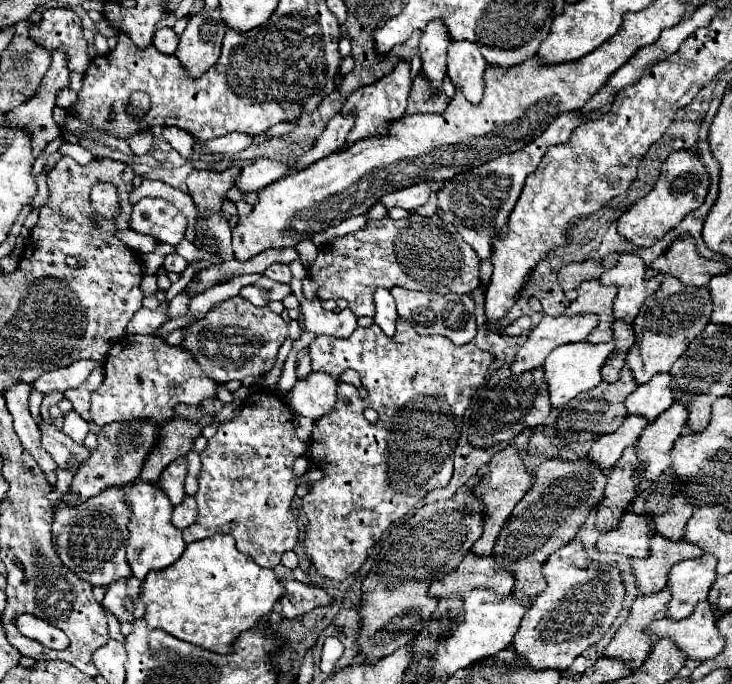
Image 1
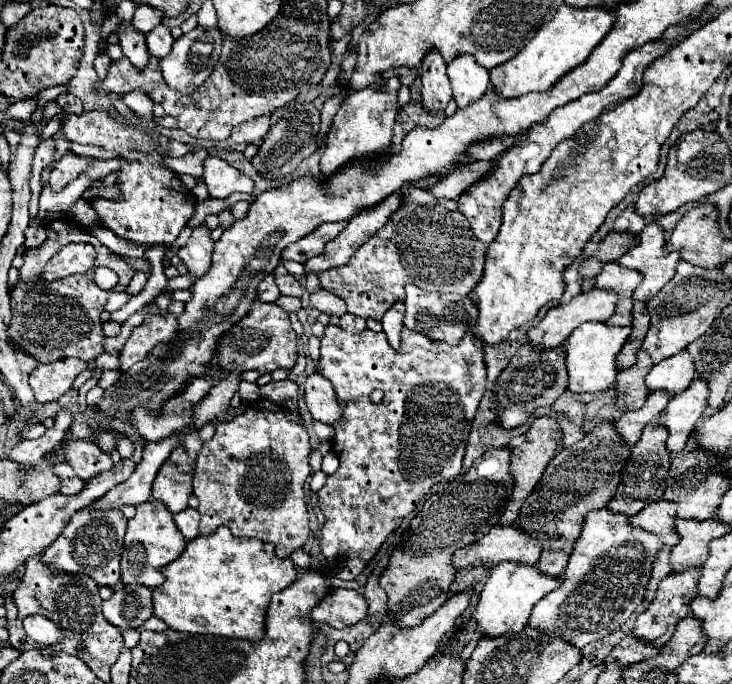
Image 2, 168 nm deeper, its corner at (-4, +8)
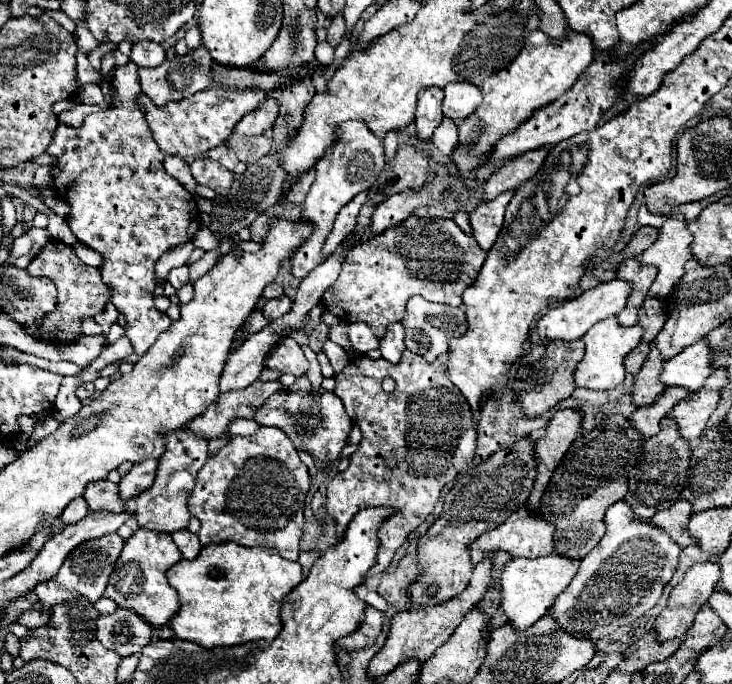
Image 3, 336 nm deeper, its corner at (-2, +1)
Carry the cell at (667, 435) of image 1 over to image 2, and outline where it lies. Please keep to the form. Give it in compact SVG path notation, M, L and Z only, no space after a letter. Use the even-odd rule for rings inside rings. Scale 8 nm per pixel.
M695 379L683 393L675 393L659 415L659 421L669 429L667 451L671 455L681 453L689 435L695 431L695 425L707 407L707 393L707 383Z

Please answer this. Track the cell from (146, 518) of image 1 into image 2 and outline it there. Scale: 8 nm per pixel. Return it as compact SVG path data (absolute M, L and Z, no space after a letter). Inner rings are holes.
M147 501L137 507L137 515L127 521L127 533L125 533L125 545L121 555L121 583L137 583L145 587L159 587L165 579L159 571L167 563L175 561L185 549L185 539L179 533L173 515L159 505L159 501Z

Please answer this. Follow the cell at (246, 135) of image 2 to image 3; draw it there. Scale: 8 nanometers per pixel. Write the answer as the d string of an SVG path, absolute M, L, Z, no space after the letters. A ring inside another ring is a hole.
M275 98L265 100L265 104L261 104L261 108L253 110L241 118L241 122L235 128L235 134L239 138L255 138L273 126L277 114L279 114L277 100Z

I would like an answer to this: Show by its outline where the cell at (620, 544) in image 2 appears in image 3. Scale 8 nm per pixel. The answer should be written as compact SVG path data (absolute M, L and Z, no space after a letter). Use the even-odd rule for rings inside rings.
M625 500L615 502L605 512L607 532L599 544L579 560L573 582L557 596L549 614L571 636L599 642L619 626L631 624L661 598L663 586L673 578L679 560L679 546L649 522L639 522Z

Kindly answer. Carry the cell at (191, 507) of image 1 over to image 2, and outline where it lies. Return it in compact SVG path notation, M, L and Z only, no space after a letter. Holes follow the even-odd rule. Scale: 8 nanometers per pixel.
M187 507L185 511L177 513L177 515L175 515L175 523L177 523L181 535L183 535L187 541L199 537L199 513L197 513L195 509Z

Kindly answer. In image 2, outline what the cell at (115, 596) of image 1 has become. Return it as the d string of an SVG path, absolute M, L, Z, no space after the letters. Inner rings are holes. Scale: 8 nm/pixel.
M123 585L109 601L103 601L103 617L121 631L139 629L151 615L151 589L143 585Z

